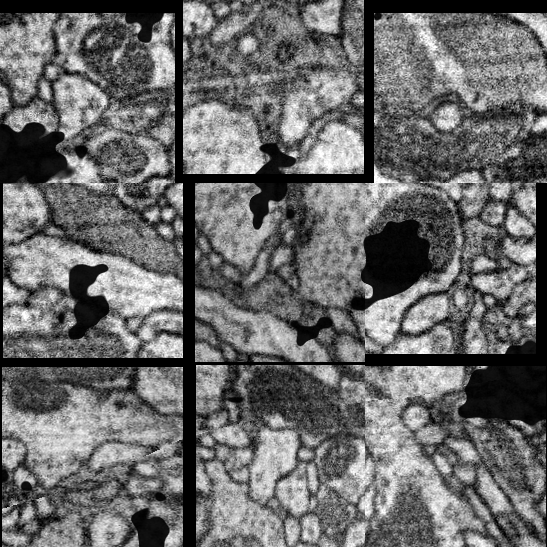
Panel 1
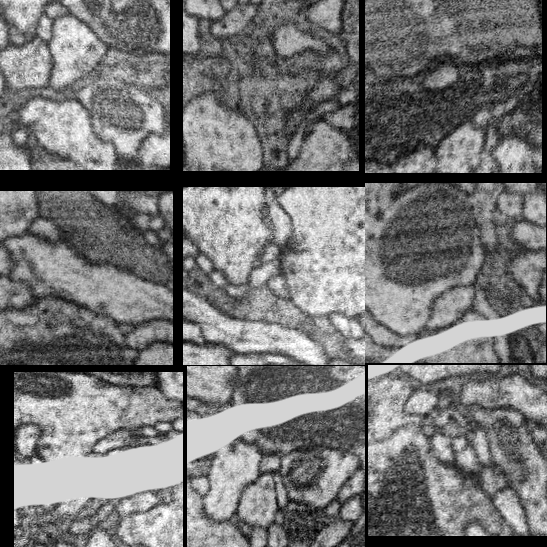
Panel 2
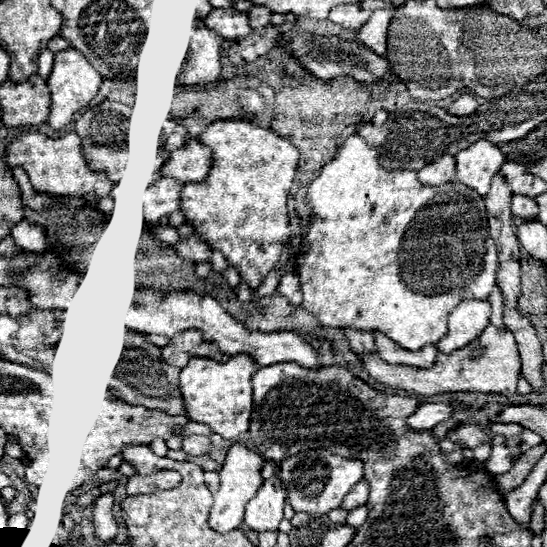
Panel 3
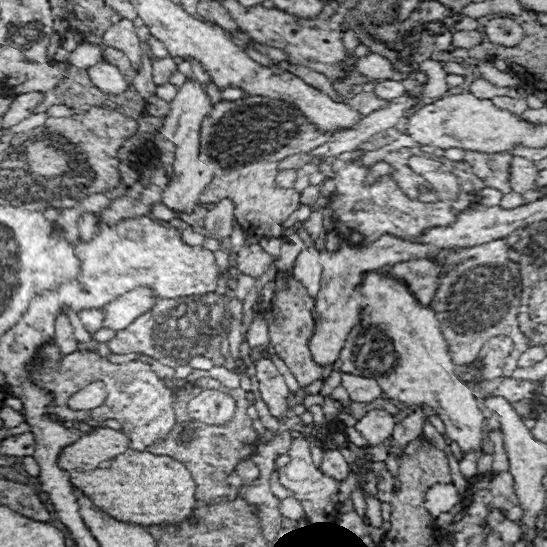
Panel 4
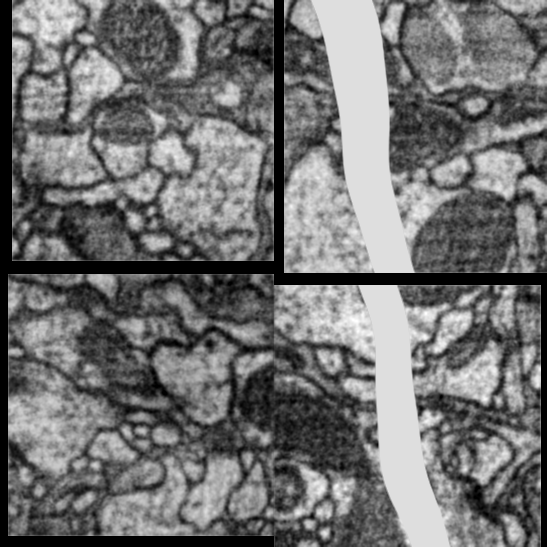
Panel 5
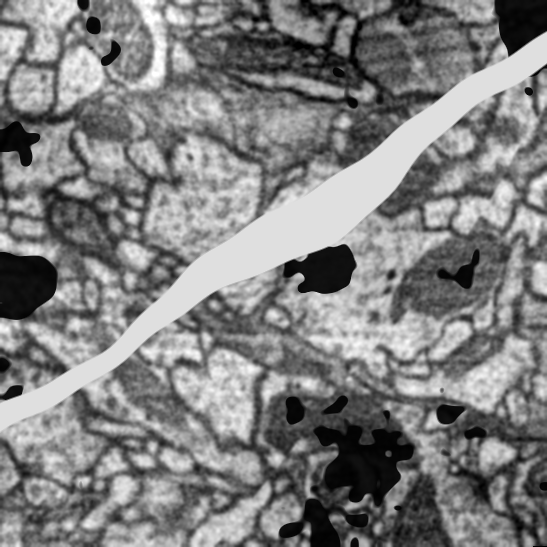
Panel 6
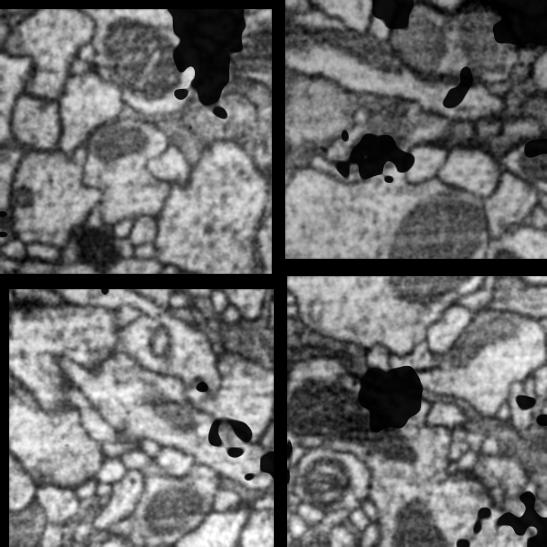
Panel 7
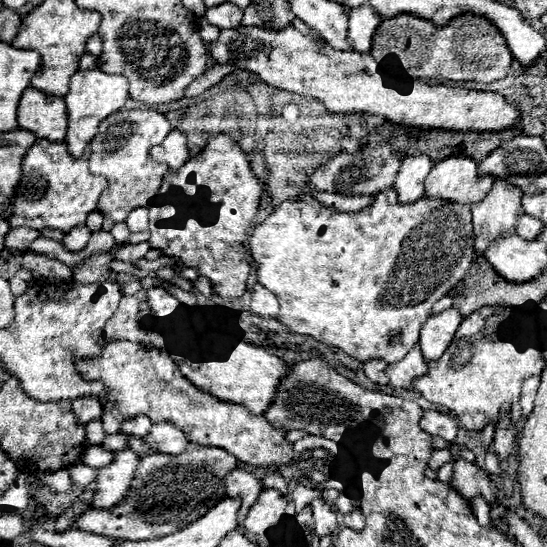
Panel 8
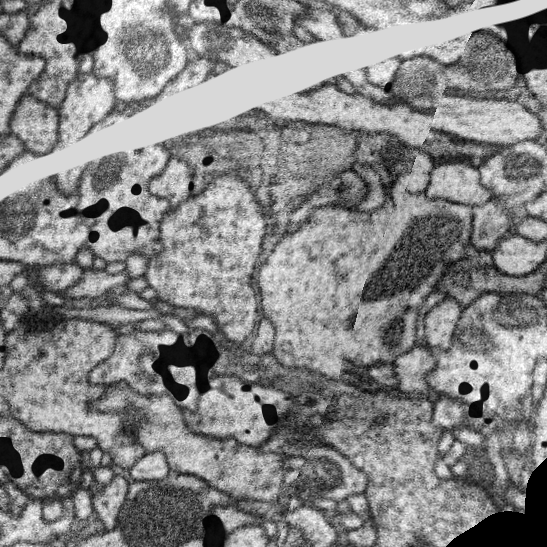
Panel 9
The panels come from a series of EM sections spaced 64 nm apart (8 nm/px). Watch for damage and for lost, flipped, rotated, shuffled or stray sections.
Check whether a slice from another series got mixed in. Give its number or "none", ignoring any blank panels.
4

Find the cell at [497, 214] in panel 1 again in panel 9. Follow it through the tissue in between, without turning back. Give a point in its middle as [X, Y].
[533, 229]

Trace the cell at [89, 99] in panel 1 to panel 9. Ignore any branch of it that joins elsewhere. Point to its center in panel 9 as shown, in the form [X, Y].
[86, 103]

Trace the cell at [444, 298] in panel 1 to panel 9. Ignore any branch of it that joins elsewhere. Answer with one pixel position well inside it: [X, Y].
[443, 320]

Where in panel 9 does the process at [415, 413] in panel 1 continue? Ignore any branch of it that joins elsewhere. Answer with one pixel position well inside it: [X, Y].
[449, 413]

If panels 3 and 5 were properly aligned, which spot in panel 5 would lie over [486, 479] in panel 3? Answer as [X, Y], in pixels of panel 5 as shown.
[467, 490]

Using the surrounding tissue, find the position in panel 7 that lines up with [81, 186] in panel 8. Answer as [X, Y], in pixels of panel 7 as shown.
[71, 199]

